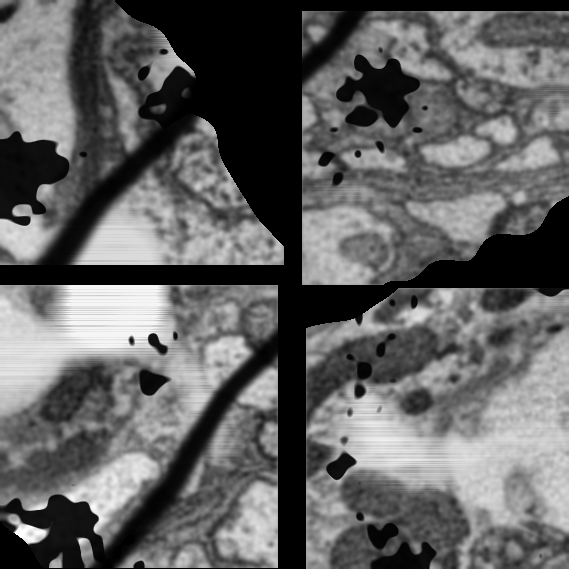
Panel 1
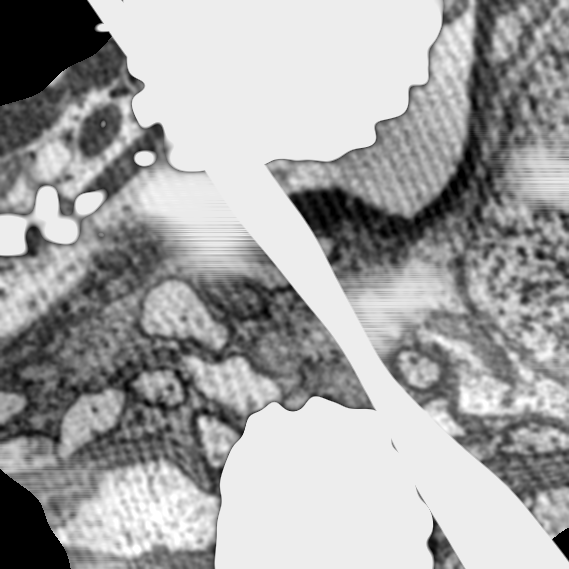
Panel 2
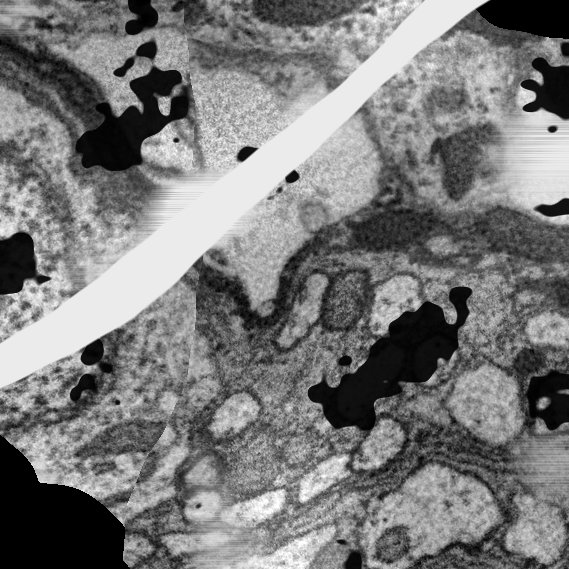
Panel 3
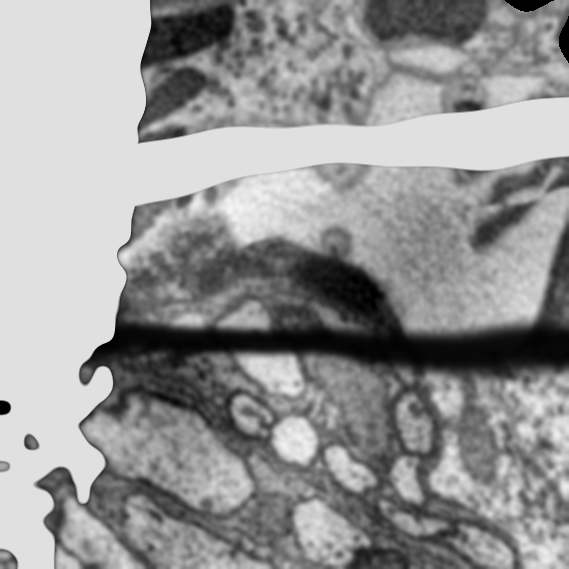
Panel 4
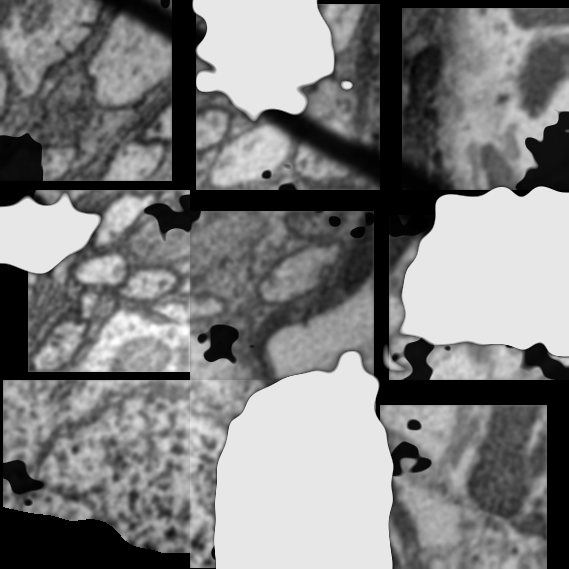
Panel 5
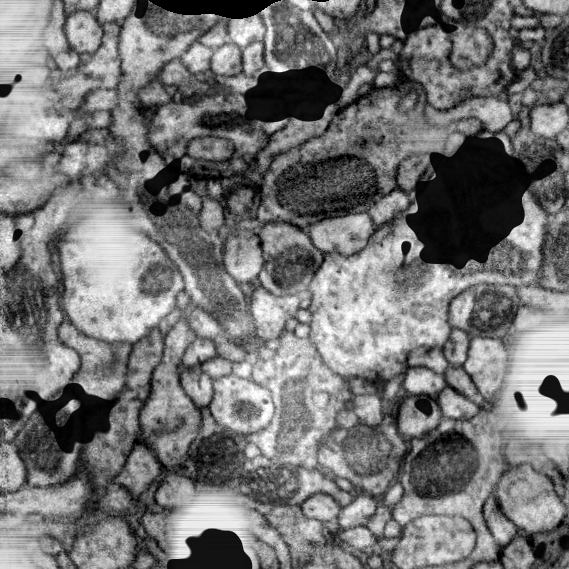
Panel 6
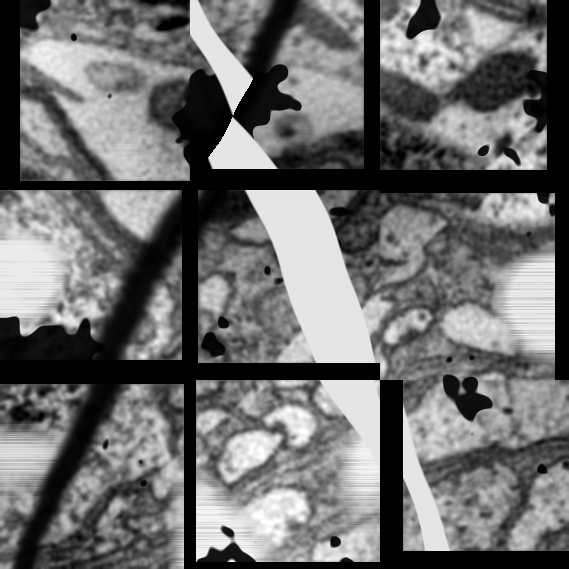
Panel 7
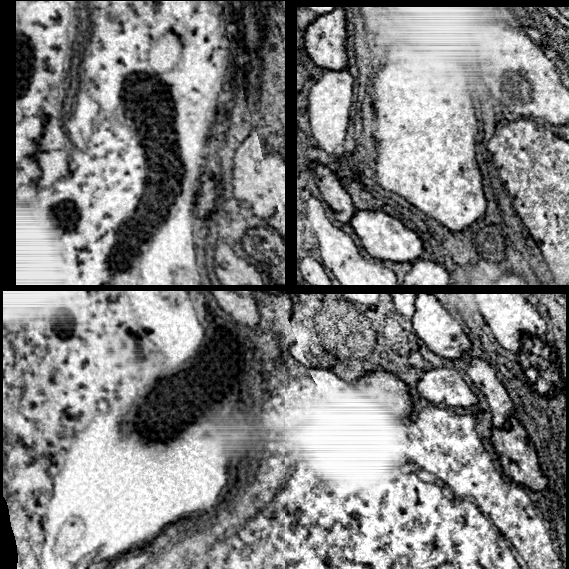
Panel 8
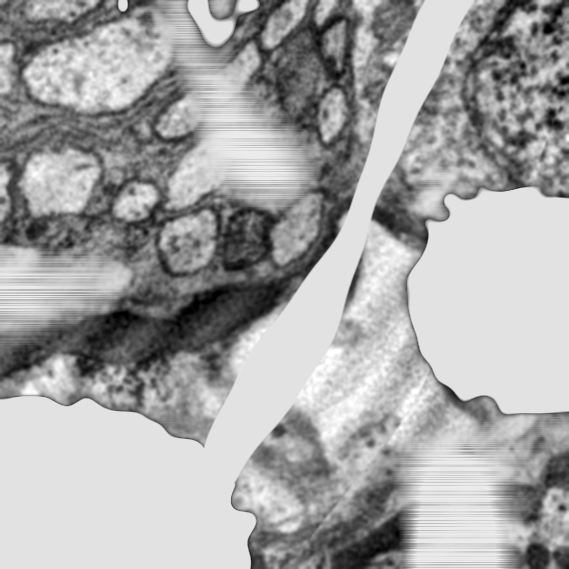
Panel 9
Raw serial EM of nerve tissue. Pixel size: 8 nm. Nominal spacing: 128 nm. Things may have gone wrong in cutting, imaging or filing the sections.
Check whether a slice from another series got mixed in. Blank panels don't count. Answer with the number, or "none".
6

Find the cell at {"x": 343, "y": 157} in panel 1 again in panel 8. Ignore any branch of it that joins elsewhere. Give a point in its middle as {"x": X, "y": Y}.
{"x": 425, "y": 275}

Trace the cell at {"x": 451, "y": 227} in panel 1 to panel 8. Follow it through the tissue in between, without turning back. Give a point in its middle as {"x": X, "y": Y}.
{"x": 509, "y": 316}

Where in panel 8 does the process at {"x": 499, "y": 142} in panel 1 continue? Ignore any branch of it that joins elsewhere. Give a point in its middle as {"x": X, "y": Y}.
{"x": 446, "y": 387}

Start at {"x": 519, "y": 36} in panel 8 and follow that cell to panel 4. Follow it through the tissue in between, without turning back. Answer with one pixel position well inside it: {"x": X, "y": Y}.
{"x": 83, "y": 533}

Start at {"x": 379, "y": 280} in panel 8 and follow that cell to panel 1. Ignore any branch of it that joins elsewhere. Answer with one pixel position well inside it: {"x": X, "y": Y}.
{"x": 263, "y": 386}

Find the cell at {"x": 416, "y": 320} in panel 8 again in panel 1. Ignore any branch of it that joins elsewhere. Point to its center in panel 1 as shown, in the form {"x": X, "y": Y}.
{"x": 462, "y": 152}

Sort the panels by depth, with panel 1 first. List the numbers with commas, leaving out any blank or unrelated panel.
1, 3, 9, 5, 4, 2, 7, 8

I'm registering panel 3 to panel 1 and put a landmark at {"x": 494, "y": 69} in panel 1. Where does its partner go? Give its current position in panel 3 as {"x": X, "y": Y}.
{"x": 139, "y": 496}

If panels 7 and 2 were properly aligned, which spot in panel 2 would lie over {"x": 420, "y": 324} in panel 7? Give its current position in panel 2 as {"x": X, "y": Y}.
{"x": 138, "y": 390}

